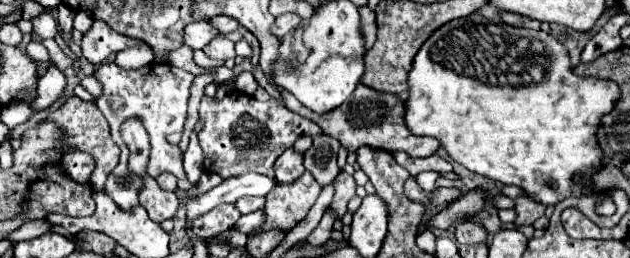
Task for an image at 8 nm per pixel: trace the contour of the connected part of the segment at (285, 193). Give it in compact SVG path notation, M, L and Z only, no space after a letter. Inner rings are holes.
M305 172L295 184L283 186L277 184L269 194L267 194L267 206L265 206L265 222L249 232L257 234L263 230L285 230L289 232L297 222L301 222L315 200L319 198L321 186L311 178L309 172Z

